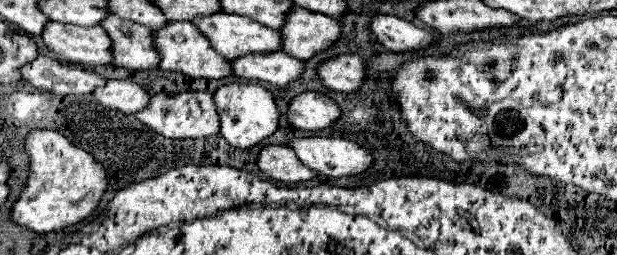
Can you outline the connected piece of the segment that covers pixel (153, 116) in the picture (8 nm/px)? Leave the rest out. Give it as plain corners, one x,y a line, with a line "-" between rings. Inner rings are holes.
189,91
189,93
179,93
179,95
169,95
169,93
159,93
151,97
149,109
143,109
137,119
157,131
163,137
169,139
197,139
197,137
211,137
219,133
219,113
213,103
213,95
209,91
-
193,99
197,101
197,117
191,111

